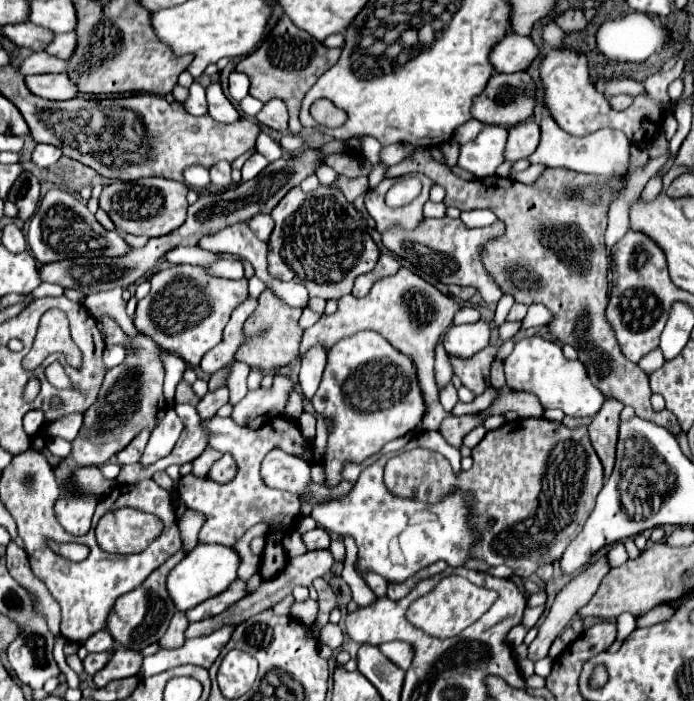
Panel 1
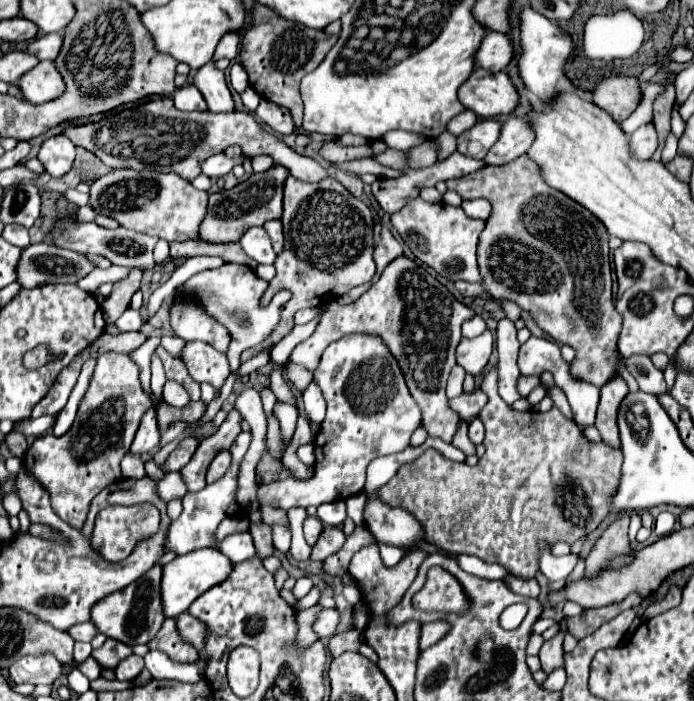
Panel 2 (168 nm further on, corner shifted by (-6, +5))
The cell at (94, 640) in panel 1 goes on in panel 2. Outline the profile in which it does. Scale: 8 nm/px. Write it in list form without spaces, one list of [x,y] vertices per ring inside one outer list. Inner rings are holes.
[[[77,623],[73,627],[67,629],[67,633],[75,639],[75,641],[91,641],[95,637],[95,627],[91,623]]]

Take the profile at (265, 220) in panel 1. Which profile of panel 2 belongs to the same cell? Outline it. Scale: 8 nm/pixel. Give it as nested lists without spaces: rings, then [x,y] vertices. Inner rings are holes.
[[[271,221],[271,223],[265,223],[263,227],[265,227],[265,231],[269,233],[269,237],[273,241],[275,253],[279,255],[283,251],[283,229],[281,229],[281,221]]]

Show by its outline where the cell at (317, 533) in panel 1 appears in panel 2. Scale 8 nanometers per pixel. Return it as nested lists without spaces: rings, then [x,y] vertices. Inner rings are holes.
[[[307,517],[307,519],[305,519],[305,523],[303,523],[303,533],[305,533],[305,539],[307,539],[309,545],[313,545],[313,543],[319,539],[321,531],[323,531],[323,525],[321,525],[321,521],[319,521],[317,517]]]

